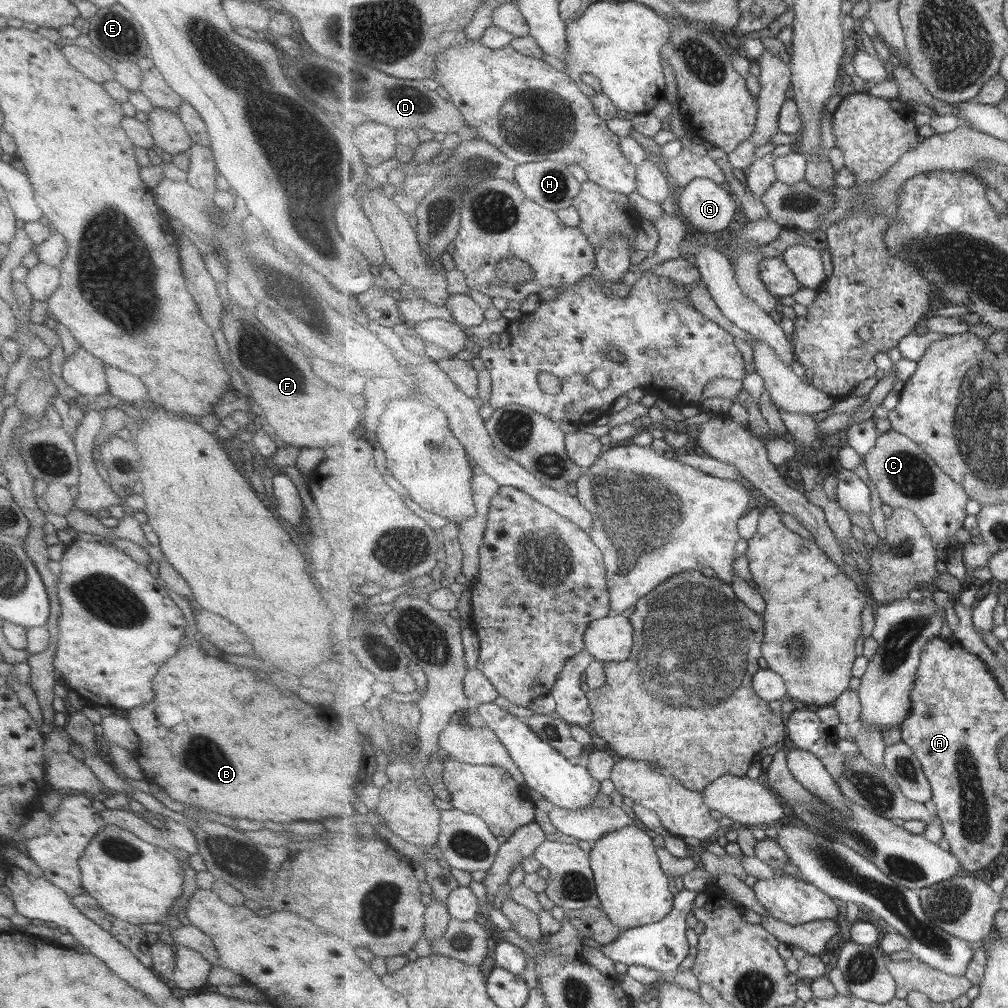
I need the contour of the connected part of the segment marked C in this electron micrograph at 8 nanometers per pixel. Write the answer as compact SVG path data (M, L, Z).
M895 430L881 433L877 444L867 455L865 465L869 474L869 479L879 492L881 500L892 510L895 508L909 508L924 522L925 528L929 532L929 538L935 547L955 547L955 534L963 528L963 522L967 518L967 504L969 504L969 493L965 487L947 475L943 469L935 462L935 459L913 439Z

